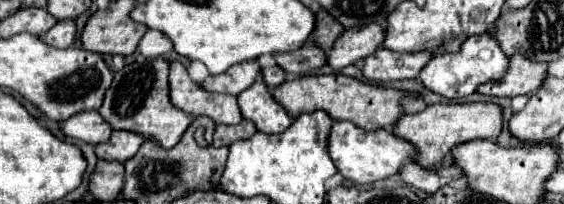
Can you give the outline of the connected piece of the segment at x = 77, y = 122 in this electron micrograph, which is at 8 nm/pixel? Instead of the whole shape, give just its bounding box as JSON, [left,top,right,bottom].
[60,111,110,145]

